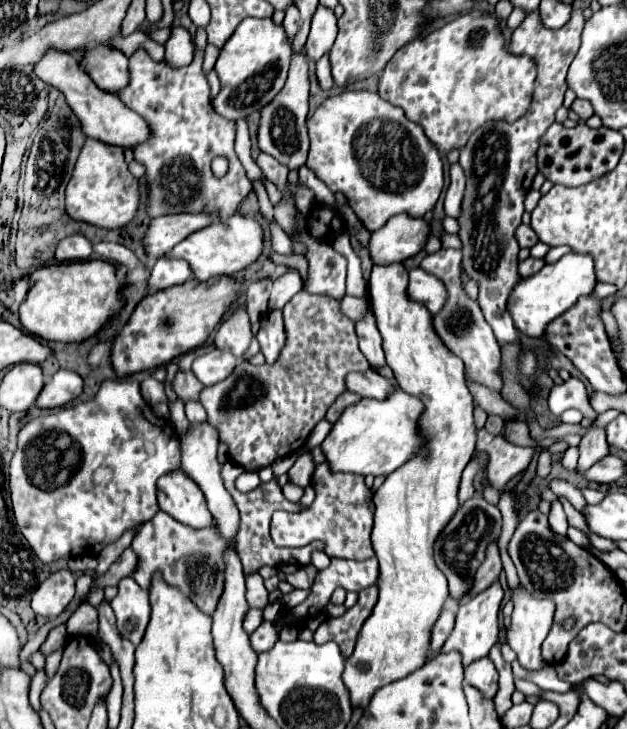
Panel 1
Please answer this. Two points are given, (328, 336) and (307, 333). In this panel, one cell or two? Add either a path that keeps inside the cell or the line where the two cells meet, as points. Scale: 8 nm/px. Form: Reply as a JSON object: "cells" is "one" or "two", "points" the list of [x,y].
{"cells":"one","points":[[309,330]]}

